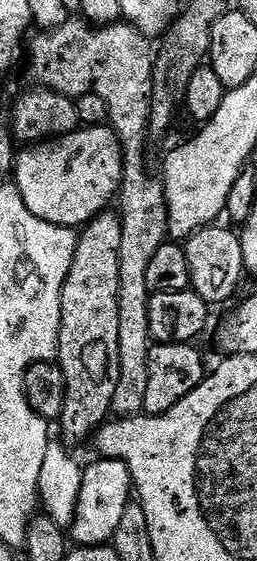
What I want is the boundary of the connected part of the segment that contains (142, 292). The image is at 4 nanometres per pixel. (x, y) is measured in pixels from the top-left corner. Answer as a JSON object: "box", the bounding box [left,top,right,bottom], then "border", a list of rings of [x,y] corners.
{"box":[29,17,169,417],"border":[[[80,17],[66,18],[65,23],[59,25],[53,31],[41,31],[33,39],[33,44],[29,47],[29,75],[34,79],[38,88],[46,91],[54,91],[60,95],[68,95],[70,99],[76,101],[80,95],[98,95],[103,97],[103,101],[107,101],[107,109],[109,110],[109,123],[112,130],[117,132],[117,138],[121,140],[121,150],[125,161],[125,174],[121,190],[119,192],[119,203],[121,199],[121,208],[119,214],[121,216],[121,244],[119,245],[119,361],[117,362],[117,384],[115,385],[115,397],[113,398],[112,414],[117,417],[137,417],[145,410],[145,402],[147,401],[147,361],[149,360],[149,349],[151,340],[149,337],[149,326],[147,325],[147,309],[149,308],[149,297],[151,292],[147,289],[147,264],[151,262],[151,257],[155,257],[155,252],[158,251],[159,245],[167,242],[169,235],[169,218],[167,217],[167,201],[165,200],[165,185],[164,182],[155,180],[149,176],[149,163],[145,160],[145,146],[151,140],[151,132],[149,129],[149,114],[151,113],[151,101],[153,100],[153,64],[155,62],[155,47],[142,31],[136,31],[131,24],[124,21],[120,23],[112,23],[106,27],[94,27],[93,24],[85,22]]]}

